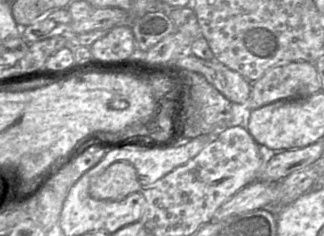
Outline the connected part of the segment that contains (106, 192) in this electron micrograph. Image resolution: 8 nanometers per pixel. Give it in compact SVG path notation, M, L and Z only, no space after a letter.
M124 161L114 162L91 178L88 193L96 200L121 200L134 192L142 192L134 167Z

